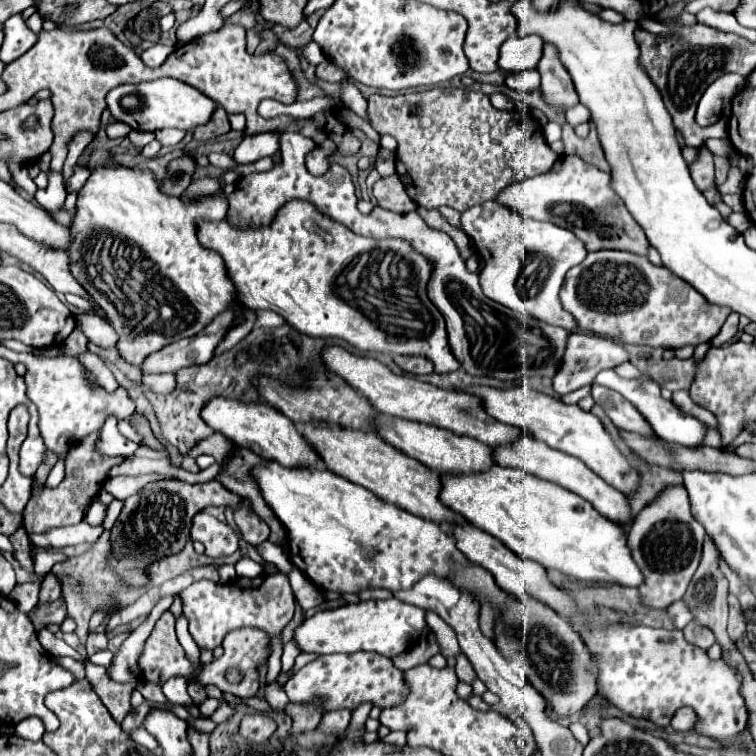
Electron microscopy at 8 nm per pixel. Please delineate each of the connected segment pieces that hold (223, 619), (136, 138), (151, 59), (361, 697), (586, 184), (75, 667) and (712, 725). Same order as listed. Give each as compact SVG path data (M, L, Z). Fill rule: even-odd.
M283 573L261 575L255 579L237 577L229 583L215 585L213 581L201 579L179 593L183 603L183 613L189 619L189 631L199 647L215 649L221 645L227 631L241 627L259 627L271 637L279 635L283 627L291 621L295 613L295 595L291 591L289 579Z
M134 129L129 133L128 138L133 145L139 148L143 148L153 140L155 140L155 134L153 132L135 131Z
M155 43L155 45L153 45L153 47L149 47L147 51L143 51L141 59L143 59L147 65L157 67L157 65L161 65L161 63L167 59L167 55L169 55L171 51L173 51L173 47L167 47L167 45Z
M357 651L351 655L321 655L315 661L307 663L303 669L299 669L283 685L283 689L291 703L307 703L313 697L323 695L327 711L353 709L365 701L373 701L373 705L385 709L395 703L401 703L403 695L407 695L403 673L397 667L393 667L391 659L365 651Z
M563 155L555 165L541 175L529 177L521 183L511 183L499 191L495 201L507 209L515 209L523 217L537 221L551 221L559 227L573 231L579 239L587 243L589 251L597 249L623 249L639 255L647 255L649 241L643 229L625 209L623 201L609 187L611 175L599 171L595 165L583 161L579 155ZM587 213L591 213L591 223L587 223Z
M55 657L55 659L57 663L59 663L59 665L71 671L76 677L76 679L81 680L85 678L85 670L80 662L77 662L71 657Z
M611 627L609 631L595 631L585 633L585 641L591 649L591 653L599 659L599 693L607 701L611 701L621 711L629 713L635 719L651 719L657 725L667 727L671 721L671 715L679 707L693 707L699 715L697 731L705 733L713 739L725 739L731 735L737 735L747 725L747 709L743 703L743 697L739 695L741 687L741 675L737 669L731 669L723 659L709 659L707 651L691 645L685 641L683 633L673 629L651 629L651 627Z

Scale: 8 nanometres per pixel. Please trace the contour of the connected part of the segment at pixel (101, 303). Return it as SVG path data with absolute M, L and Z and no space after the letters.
M99 165L93 169L91 177L87 179L87 183L79 189L79 195L77 195L77 213L69 225L71 229L71 247L69 247L69 261L71 261L71 275L77 279L77 283L87 291L89 299L85 297L79 297L79 295L73 295L73 293L67 293L67 301L73 303L75 307L83 309L83 311L95 311L95 309L101 309L105 313L103 319L107 319L107 323L115 329L115 333L119 335L119 341L117 341L117 351L119 355L133 367L141 369L143 361L147 355L163 349L165 345L173 343L173 341L179 341L183 337L191 337L195 333L199 333L215 315L219 315L223 309L231 307L231 299L235 299L235 287L231 283L231 279L227 277L225 273L225 263L223 259L211 251L211 249L205 249L199 241L197 241L197 221L199 219L207 219L207 221L221 221L223 217L227 215L227 197L223 191L217 191L215 195L209 195L209 197L199 197L197 201L193 203L185 203L181 201L181 197L171 197L167 193L161 191L161 183L155 179L153 171L151 169L131 169L131 167L125 167L125 165L119 165L119 167L111 167L111 165Z

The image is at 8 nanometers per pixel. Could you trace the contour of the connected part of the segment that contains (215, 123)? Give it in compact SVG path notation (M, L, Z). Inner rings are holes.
M217 107L215 115L211 117L211 123L203 125L203 127L197 127L193 131L193 139L197 141L207 141L207 139L217 139L225 133L231 131L231 125L229 125L229 119L227 119L227 113L223 111L223 107Z

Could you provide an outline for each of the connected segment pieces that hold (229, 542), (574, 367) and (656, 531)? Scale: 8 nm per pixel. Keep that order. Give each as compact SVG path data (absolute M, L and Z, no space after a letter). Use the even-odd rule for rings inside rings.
M197 513L191 525L191 539L205 545L207 557L227 557L239 549L239 537L227 525L207 513Z
M571 333L567 337L567 349L565 349L563 361L561 361L561 365L559 365L559 369L553 377L553 389L555 389L557 395L565 395L565 393L571 393L571 391L583 387L583 385L591 385L595 375L601 369L615 367L615 365L619 365L627 359L629 359L629 355L621 345L615 345L615 343L611 343L607 339L599 339L599 337Z
M683 487L665 489L651 505L647 505L637 517L629 531L631 557L643 573L643 585L639 585L639 599L645 607L667 609L679 601L699 565L705 529L691 515L687 491Z

